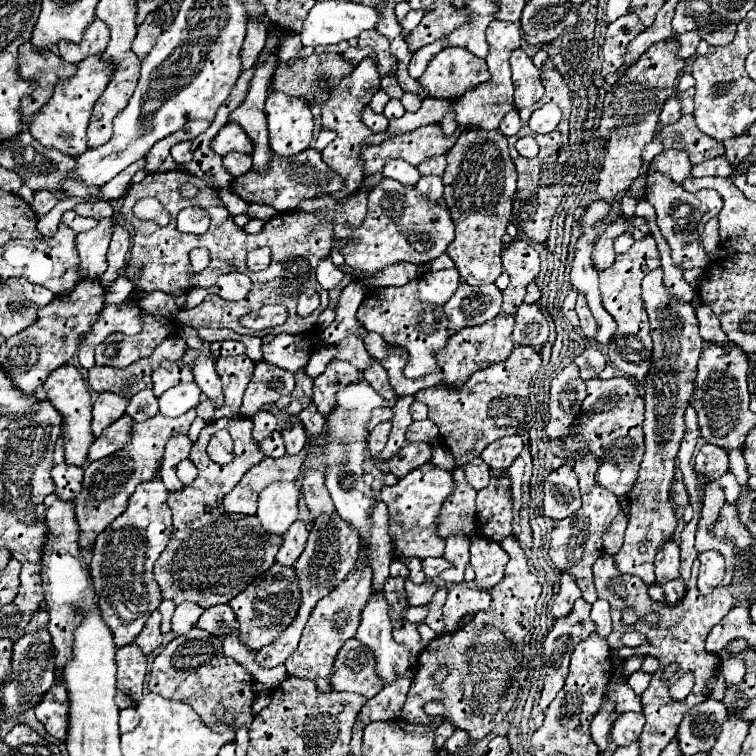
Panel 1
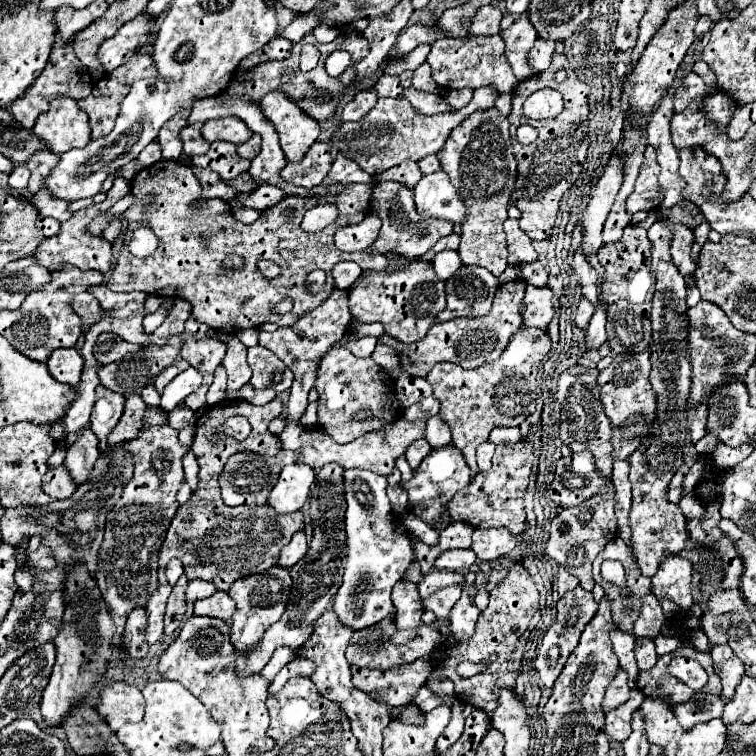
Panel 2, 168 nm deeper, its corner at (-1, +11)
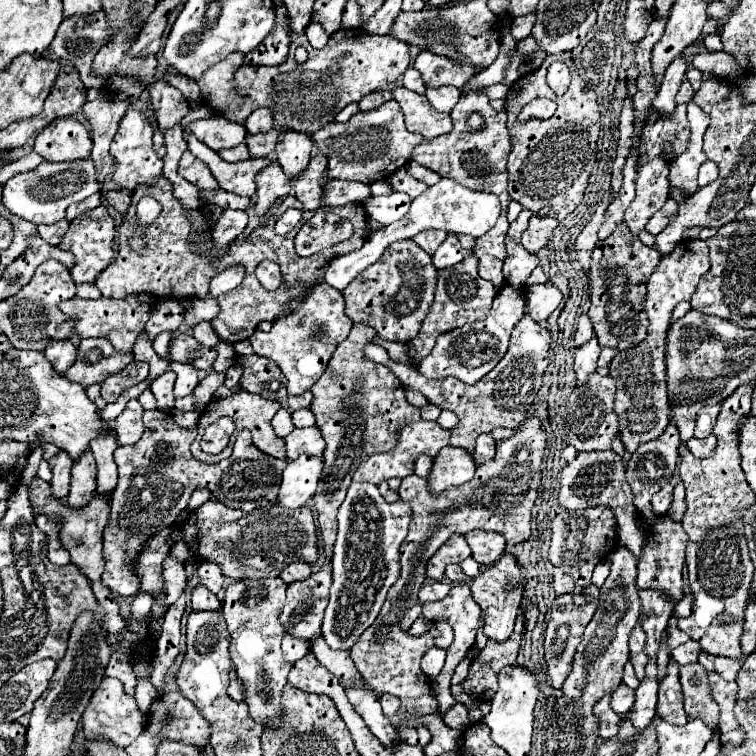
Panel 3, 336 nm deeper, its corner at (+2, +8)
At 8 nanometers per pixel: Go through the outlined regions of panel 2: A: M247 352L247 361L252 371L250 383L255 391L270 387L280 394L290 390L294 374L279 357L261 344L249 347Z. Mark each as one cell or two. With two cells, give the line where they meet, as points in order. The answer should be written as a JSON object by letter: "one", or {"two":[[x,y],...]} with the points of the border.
{"A":"one"}

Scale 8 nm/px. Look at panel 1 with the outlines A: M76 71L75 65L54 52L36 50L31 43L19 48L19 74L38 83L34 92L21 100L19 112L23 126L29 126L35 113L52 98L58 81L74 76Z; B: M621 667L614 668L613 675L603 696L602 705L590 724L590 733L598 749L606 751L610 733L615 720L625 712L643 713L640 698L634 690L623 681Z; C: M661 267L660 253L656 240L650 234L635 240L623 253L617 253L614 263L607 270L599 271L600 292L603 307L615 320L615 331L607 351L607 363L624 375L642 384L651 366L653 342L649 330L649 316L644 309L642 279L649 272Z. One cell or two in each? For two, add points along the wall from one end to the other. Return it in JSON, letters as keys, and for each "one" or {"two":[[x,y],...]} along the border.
{"A":"one","B":{"two":[[606,694],[616,704],[616,711],[619,714]]},"C":"one"}

